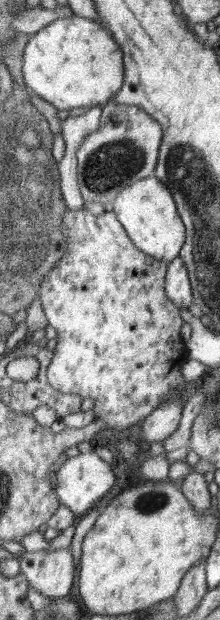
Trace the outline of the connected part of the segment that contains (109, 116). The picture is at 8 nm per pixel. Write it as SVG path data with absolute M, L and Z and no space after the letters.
M111 102L111 104L105 104L102 108L102 113L100 116L99 126L84 138L81 146L79 146L76 152L77 159L77 182L79 183L79 189L81 189L81 196L83 196L84 207L82 210L86 209L88 203L100 203L105 205L106 203L113 203L119 192L130 185L136 184L139 180L149 177L156 171L156 164L159 162L160 146L163 142L163 126L160 121L157 121L149 113L145 112L145 109L135 105L117 104L117 102Z

